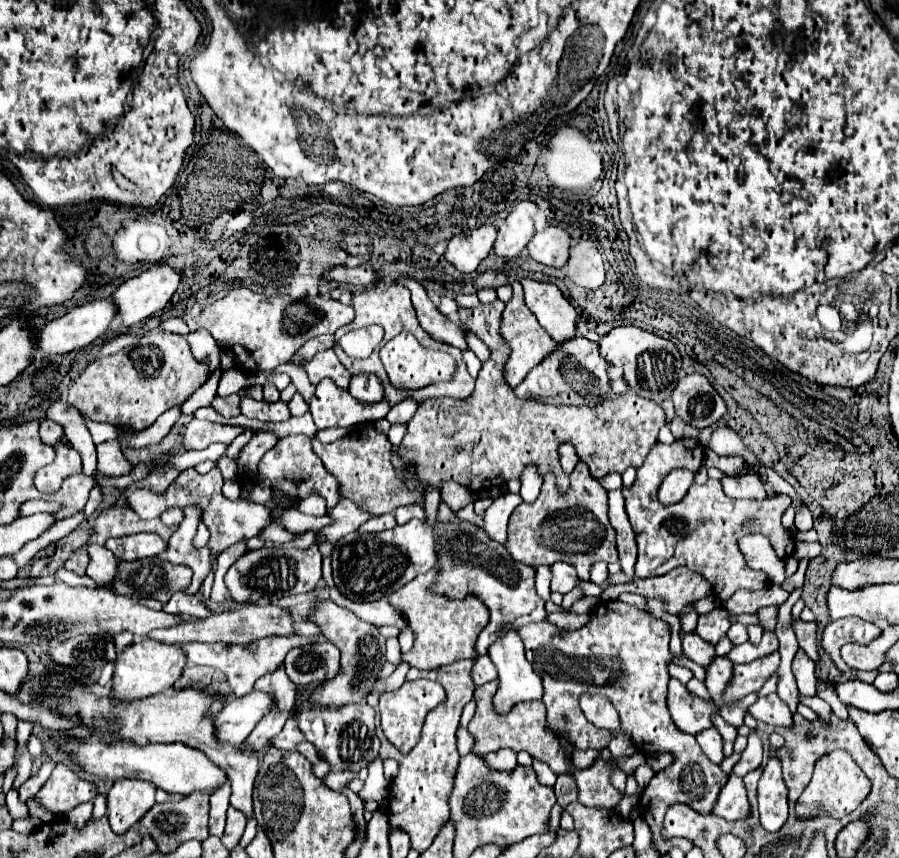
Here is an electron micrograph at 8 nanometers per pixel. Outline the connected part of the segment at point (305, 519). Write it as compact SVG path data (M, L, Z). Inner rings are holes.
M292 508L292 510L288 510L288 512L282 516L282 524L284 524L284 528L288 528L288 530L294 532L294 534L308 532L308 530L312 530L314 534L318 534L322 528L326 528L328 524L332 524L332 518L328 518L328 516L322 516L322 518L306 516L306 514L302 514L300 510Z

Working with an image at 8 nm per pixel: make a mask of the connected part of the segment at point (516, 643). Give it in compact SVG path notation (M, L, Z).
M510 628L504 636L500 636L488 650L488 656L492 658L492 662L498 668L498 680L500 680L500 688L498 694L494 698L494 706L500 714L508 712L514 704L524 702L524 700L542 700L542 680L540 676L534 672L532 664L526 660L524 656L524 646L522 640L518 636L518 632L514 628Z

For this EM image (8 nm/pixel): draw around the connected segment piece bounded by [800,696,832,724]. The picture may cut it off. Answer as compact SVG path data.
M800 696L800 700L802 700L804 704L810 704L810 708L828 724L828 718L832 716L832 708L830 708L828 702L824 702L824 700L818 698L818 696L814 696L814 698L804 698L804 696Z

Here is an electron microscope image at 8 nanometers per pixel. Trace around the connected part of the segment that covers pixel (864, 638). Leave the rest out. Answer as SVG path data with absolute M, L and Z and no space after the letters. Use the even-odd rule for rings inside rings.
M840 618L824 626L820 646L832 658L840 672L848 672L848 666L840 658L840 648L848 643L867 645L880 634L881 630L875 623L860 618Z

